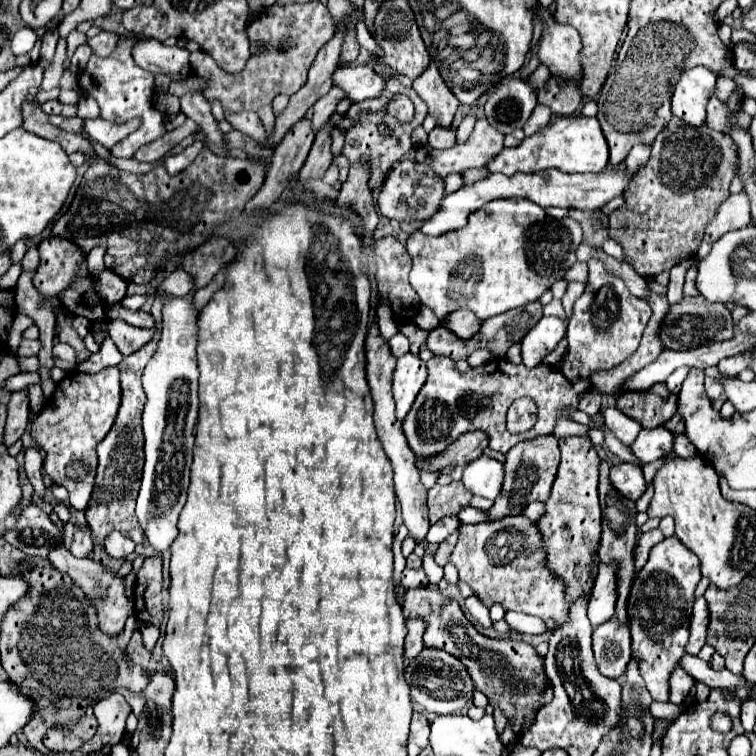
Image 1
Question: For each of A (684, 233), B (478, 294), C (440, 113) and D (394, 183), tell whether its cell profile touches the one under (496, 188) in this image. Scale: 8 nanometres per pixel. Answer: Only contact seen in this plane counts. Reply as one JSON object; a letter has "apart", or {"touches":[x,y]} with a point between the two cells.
{"A":{"touches":[627,184]},"B":{"touches":[478,209]},"C":"apart","D":{"touches":[436,209]}}

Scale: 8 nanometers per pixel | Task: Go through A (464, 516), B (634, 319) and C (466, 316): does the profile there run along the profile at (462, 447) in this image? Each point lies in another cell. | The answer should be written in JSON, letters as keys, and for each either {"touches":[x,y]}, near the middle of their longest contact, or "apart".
{"A":"apart","B":{"touches":[455,440]},"C":"apart"}

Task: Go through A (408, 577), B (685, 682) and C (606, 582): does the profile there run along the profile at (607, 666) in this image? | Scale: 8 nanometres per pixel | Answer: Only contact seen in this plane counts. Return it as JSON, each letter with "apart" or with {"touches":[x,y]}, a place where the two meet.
{"A":"apart","B":"apart","C":{"touches":[603,622]}}

